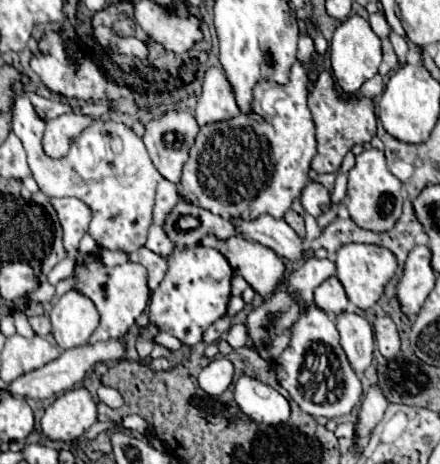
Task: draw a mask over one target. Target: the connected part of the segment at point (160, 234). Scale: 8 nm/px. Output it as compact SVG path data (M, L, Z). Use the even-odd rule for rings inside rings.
M153 225L151 227L151 239L147 241L147 249L151 249L153 253L157 253L161 257L169 257L173 253L175 245L173 245L173 241L169 241L167 233L163 231L163 227Z

